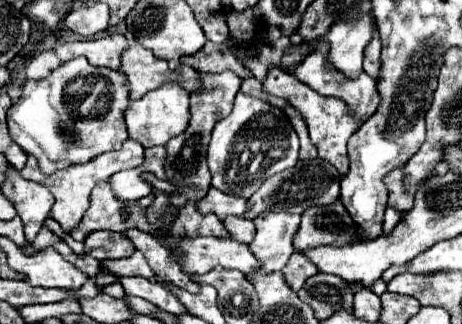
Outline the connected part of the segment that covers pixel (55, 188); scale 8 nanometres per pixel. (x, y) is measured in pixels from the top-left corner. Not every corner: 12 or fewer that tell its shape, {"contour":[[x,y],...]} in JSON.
{"contour":[[133,138],[117,152],[43,174],[29,156],[21,176],[51,190],[49,216],[69,234],[91,190],[119,170],[143,164]]}

